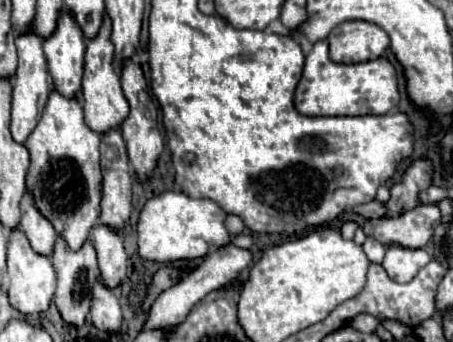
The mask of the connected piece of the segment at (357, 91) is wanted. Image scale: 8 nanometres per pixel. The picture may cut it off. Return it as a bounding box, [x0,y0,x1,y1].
[295,42,399,116]

